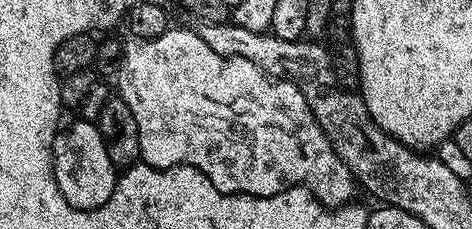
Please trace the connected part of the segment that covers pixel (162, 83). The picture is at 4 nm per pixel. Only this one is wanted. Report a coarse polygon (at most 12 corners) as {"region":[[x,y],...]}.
{"region":[[169,27],[128,40],[142,164],[356,200],[305,95]]}

